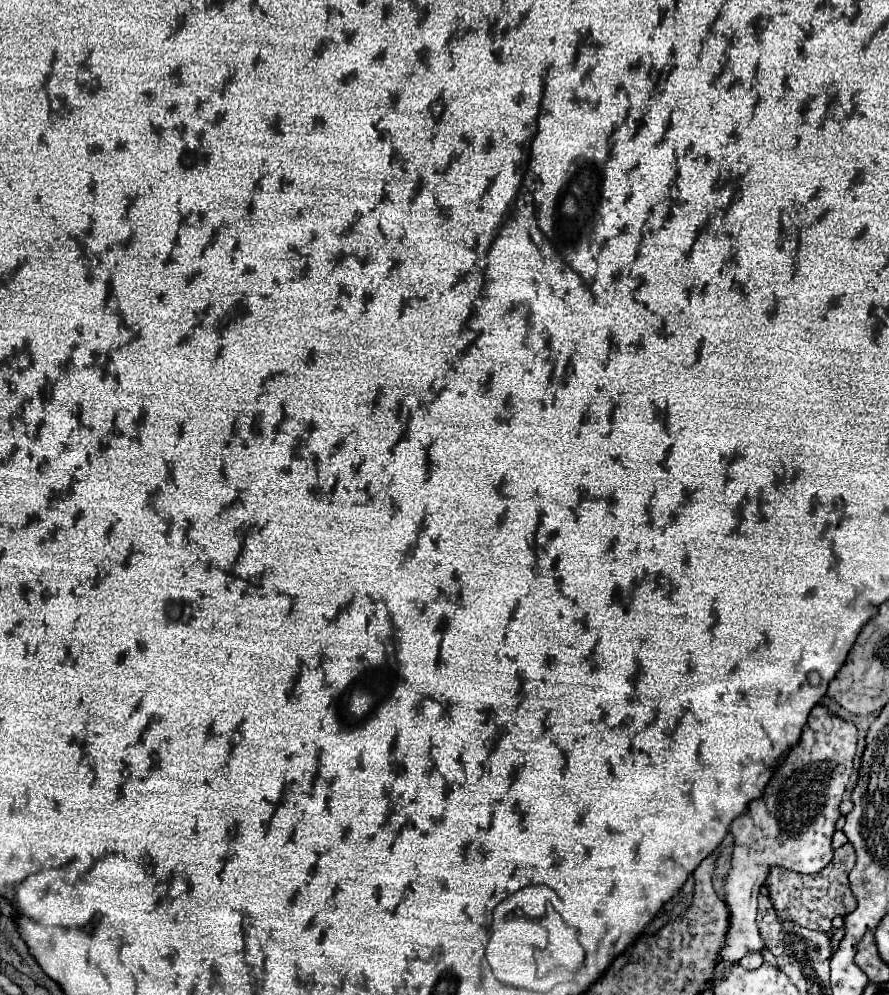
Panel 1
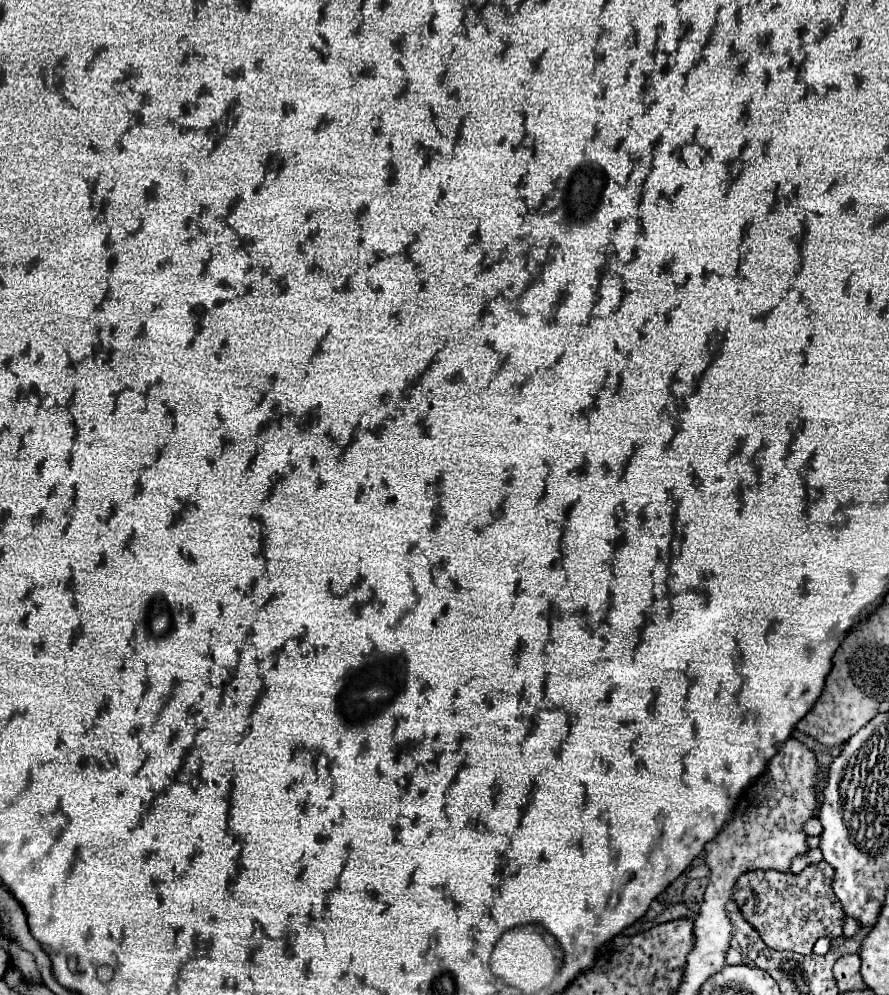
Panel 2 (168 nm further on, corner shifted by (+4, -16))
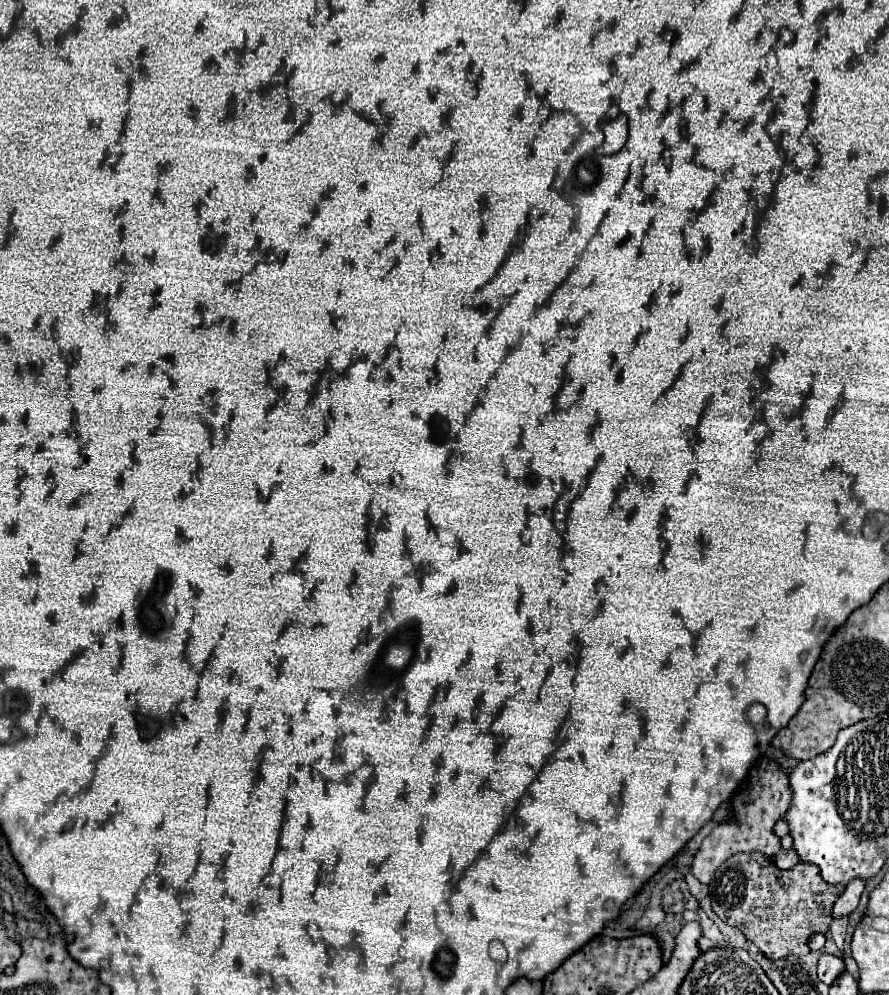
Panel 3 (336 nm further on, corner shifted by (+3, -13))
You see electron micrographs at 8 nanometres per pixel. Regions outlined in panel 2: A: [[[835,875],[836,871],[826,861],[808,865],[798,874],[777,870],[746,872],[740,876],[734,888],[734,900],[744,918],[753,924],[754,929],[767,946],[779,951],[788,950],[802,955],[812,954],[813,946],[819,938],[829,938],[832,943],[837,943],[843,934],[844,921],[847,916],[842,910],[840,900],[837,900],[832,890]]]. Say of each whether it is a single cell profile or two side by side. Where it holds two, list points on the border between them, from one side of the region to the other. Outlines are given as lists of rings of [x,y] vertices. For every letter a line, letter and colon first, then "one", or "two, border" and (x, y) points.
A: one

